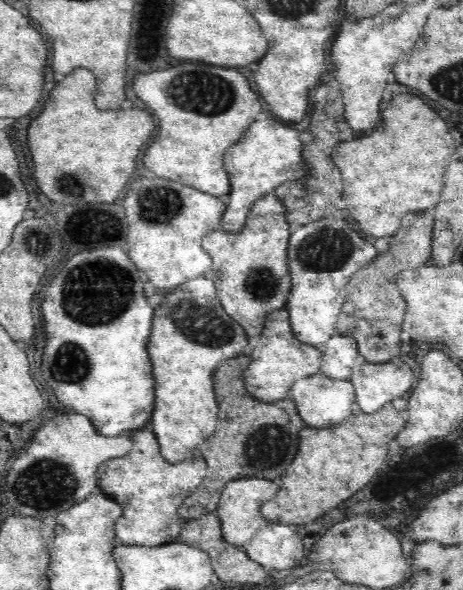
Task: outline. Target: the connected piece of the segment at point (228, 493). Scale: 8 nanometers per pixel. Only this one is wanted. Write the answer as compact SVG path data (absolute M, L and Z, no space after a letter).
M240 478L227 482L221 492L216 514L221 523L222 536L232 546L239 547L241 544L252 540L252 537L266 523L261 515L262 505L268 498L274 498L278 494L278 486L270 480L262 478Z

